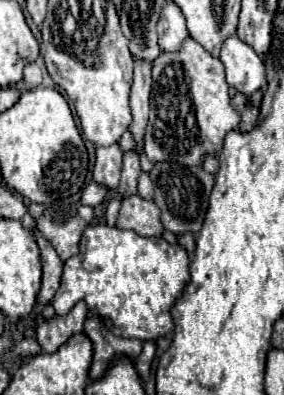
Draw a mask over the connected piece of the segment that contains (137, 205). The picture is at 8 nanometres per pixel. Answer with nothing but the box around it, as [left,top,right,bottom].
[117,195,163,237]

